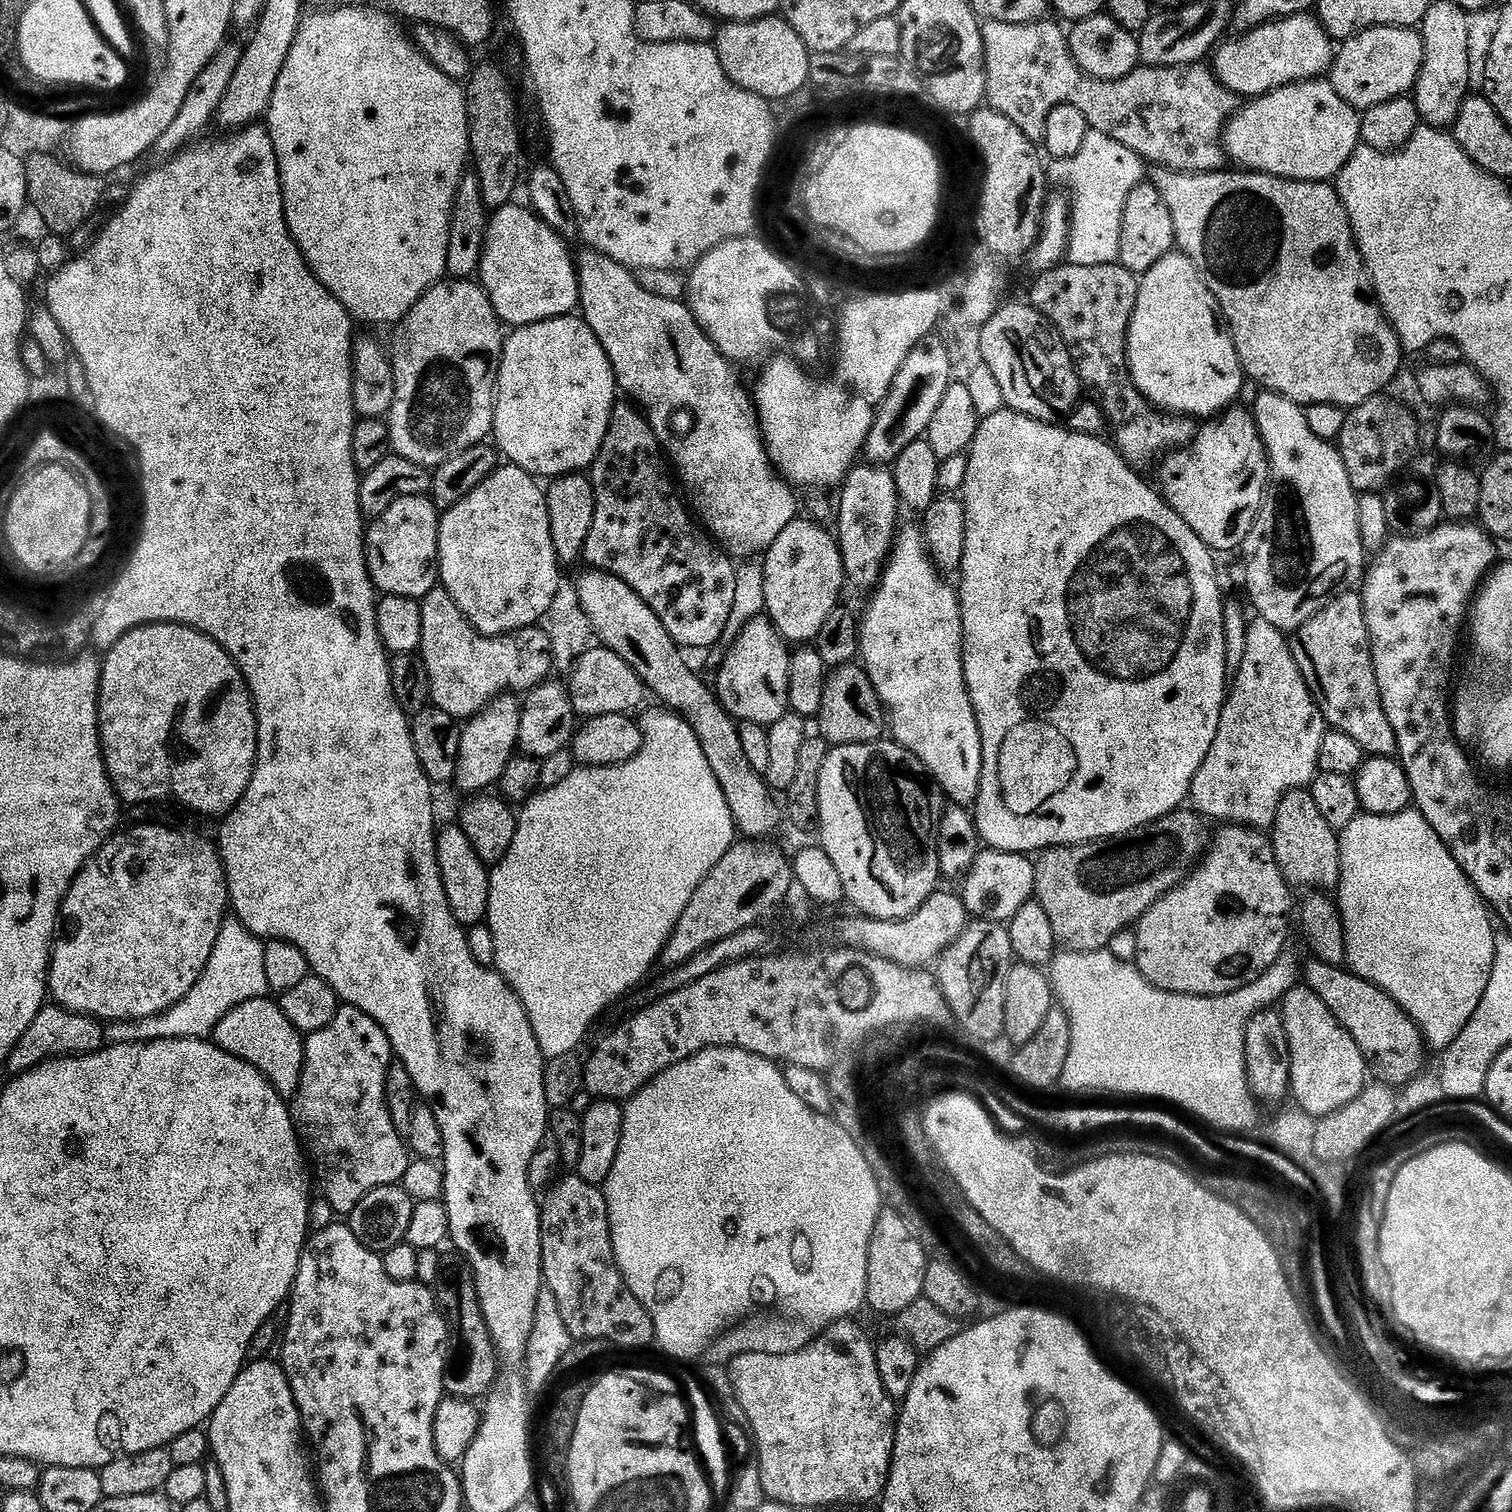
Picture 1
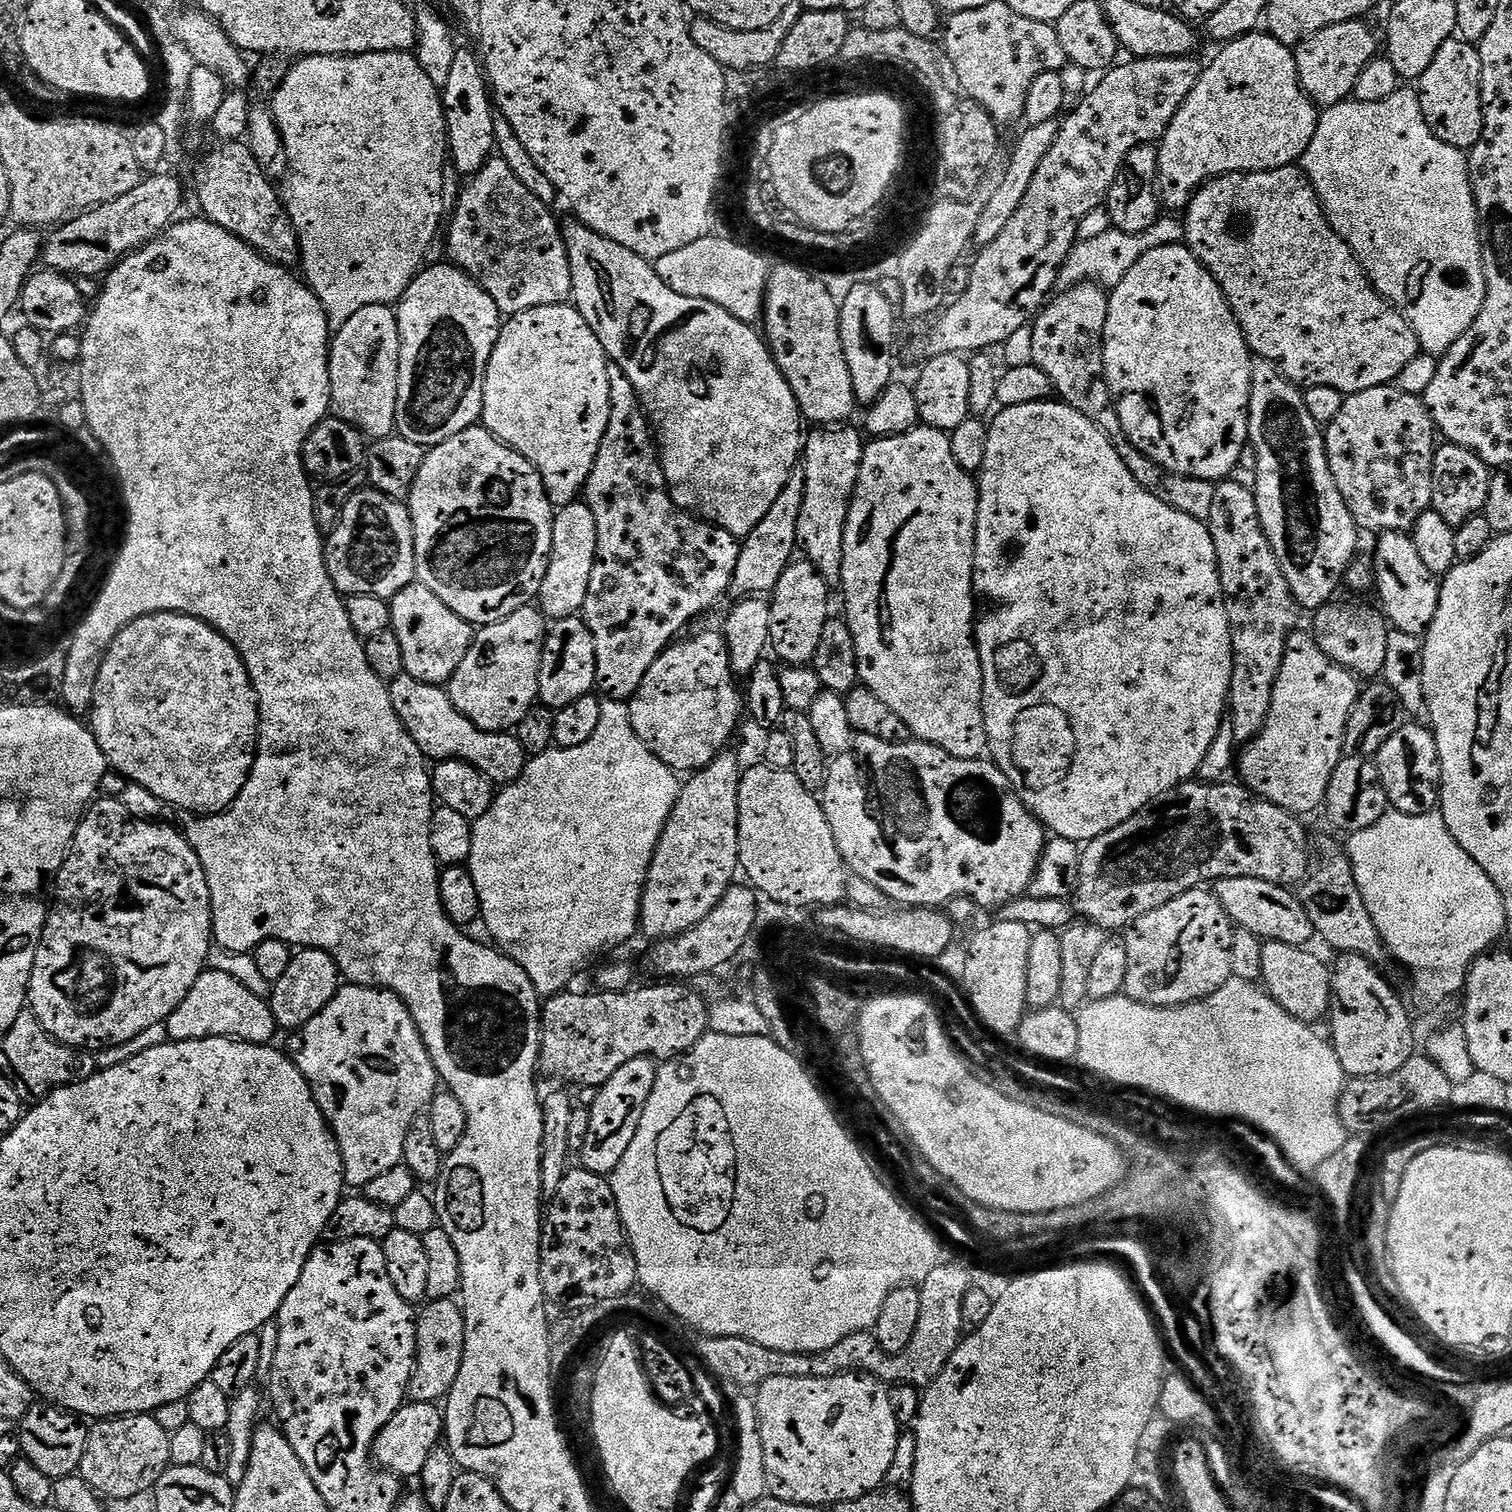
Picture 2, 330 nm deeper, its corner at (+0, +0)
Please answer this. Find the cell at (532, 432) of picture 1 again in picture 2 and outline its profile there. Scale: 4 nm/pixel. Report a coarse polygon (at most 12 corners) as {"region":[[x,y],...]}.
{"region":[[571,303],[507,317],[483,427],[554,506],[590,478],[609,363]]}

